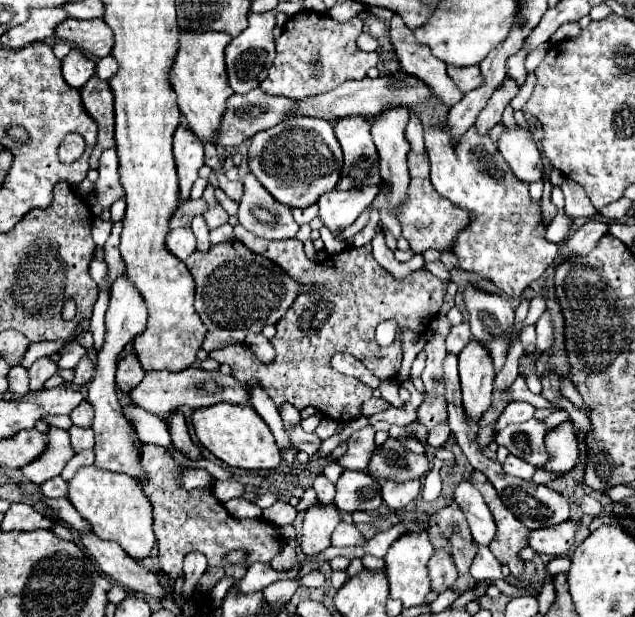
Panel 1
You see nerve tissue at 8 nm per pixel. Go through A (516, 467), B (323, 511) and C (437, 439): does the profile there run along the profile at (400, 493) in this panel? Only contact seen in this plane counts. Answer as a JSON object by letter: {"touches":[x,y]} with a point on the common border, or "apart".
{"A":"apart","B":"apart","C":"apart"}

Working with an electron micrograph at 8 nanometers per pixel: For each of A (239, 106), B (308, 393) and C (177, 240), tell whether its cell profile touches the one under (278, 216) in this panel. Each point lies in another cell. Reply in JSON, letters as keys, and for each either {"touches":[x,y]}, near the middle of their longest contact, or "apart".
{"A":"apart","B":{"touches":[262,237]},"C":"apart"}

